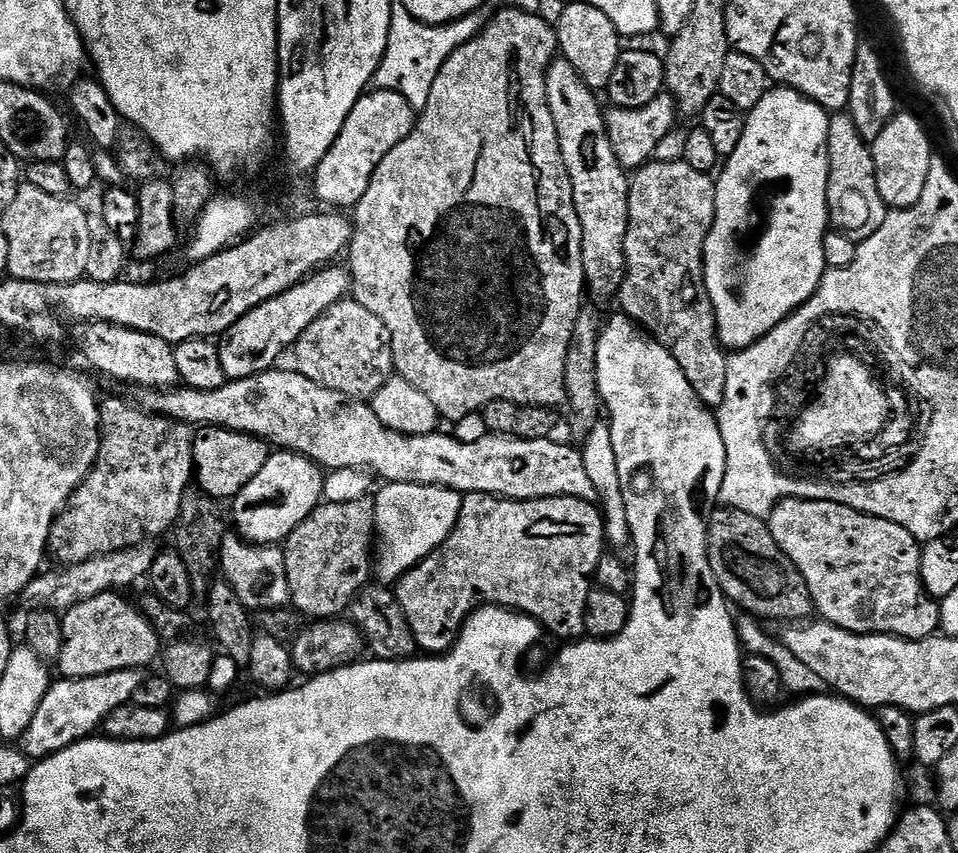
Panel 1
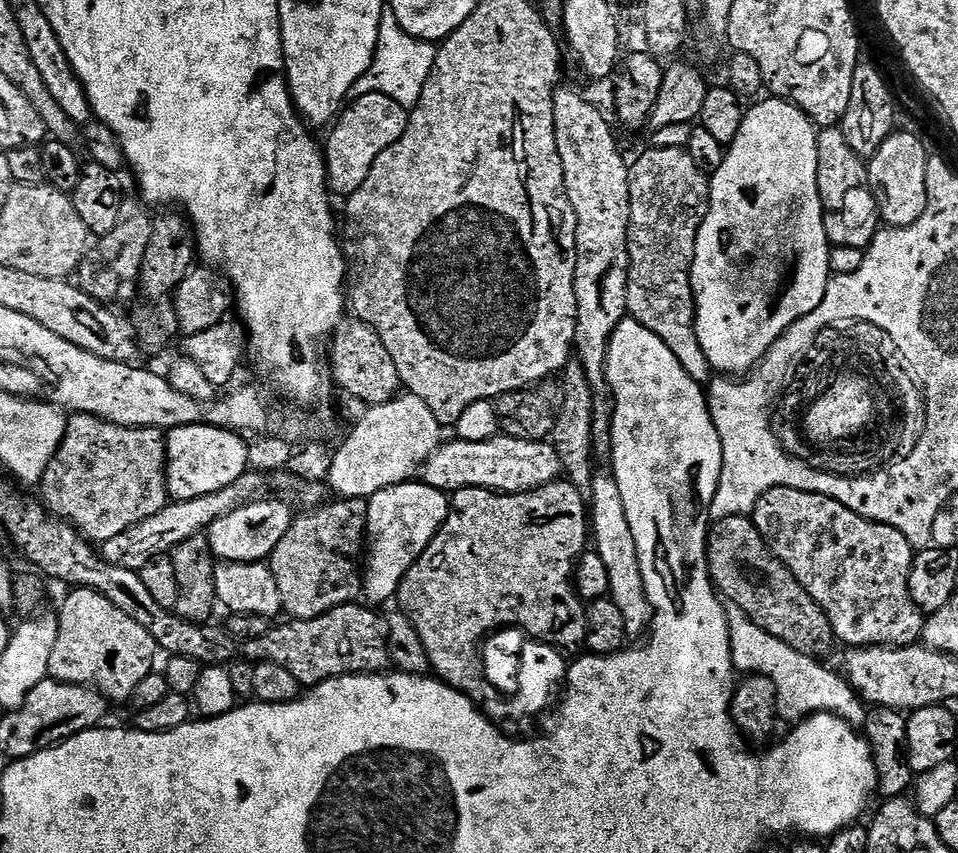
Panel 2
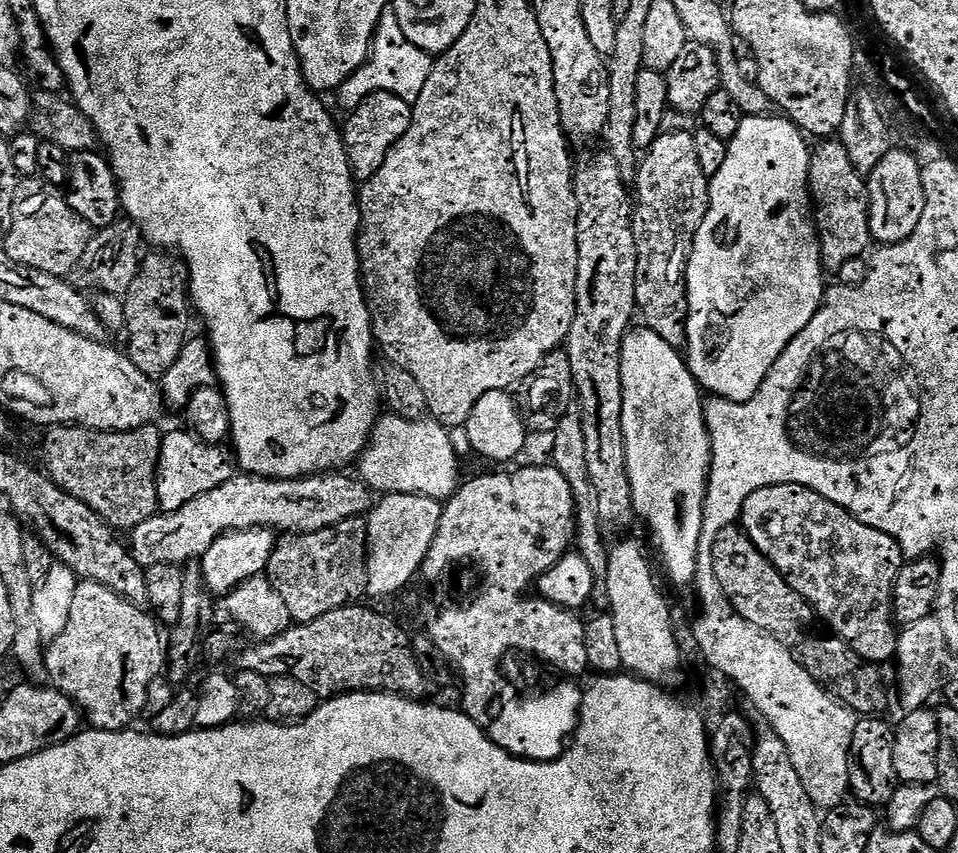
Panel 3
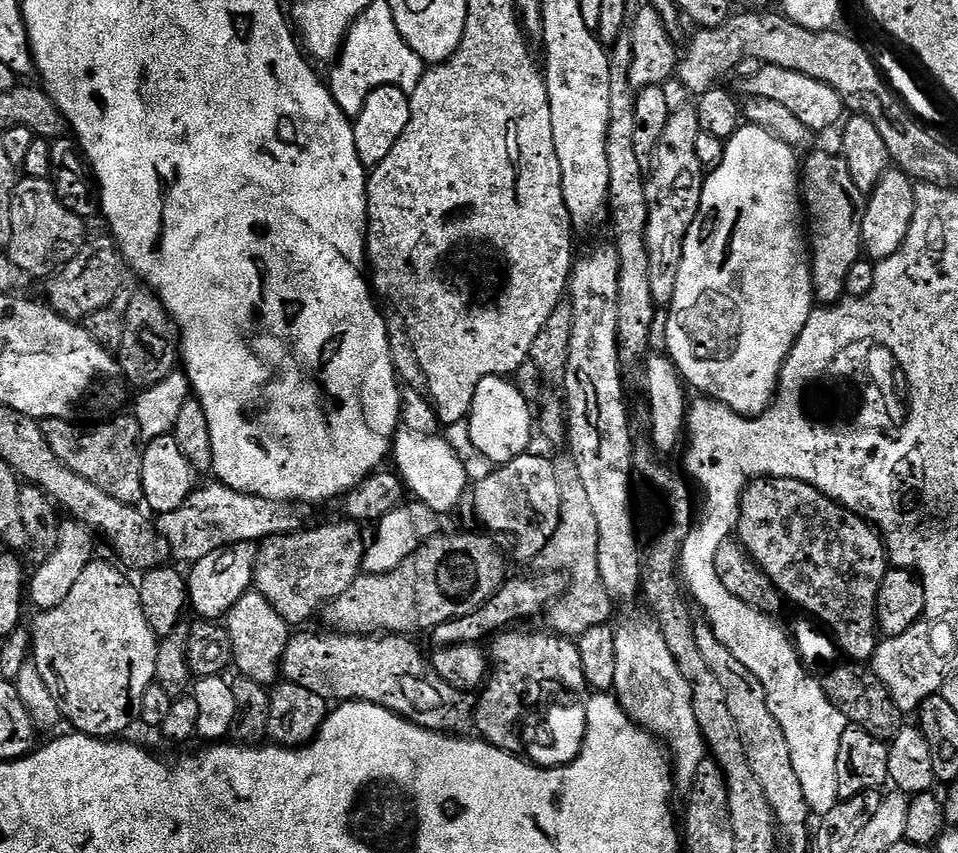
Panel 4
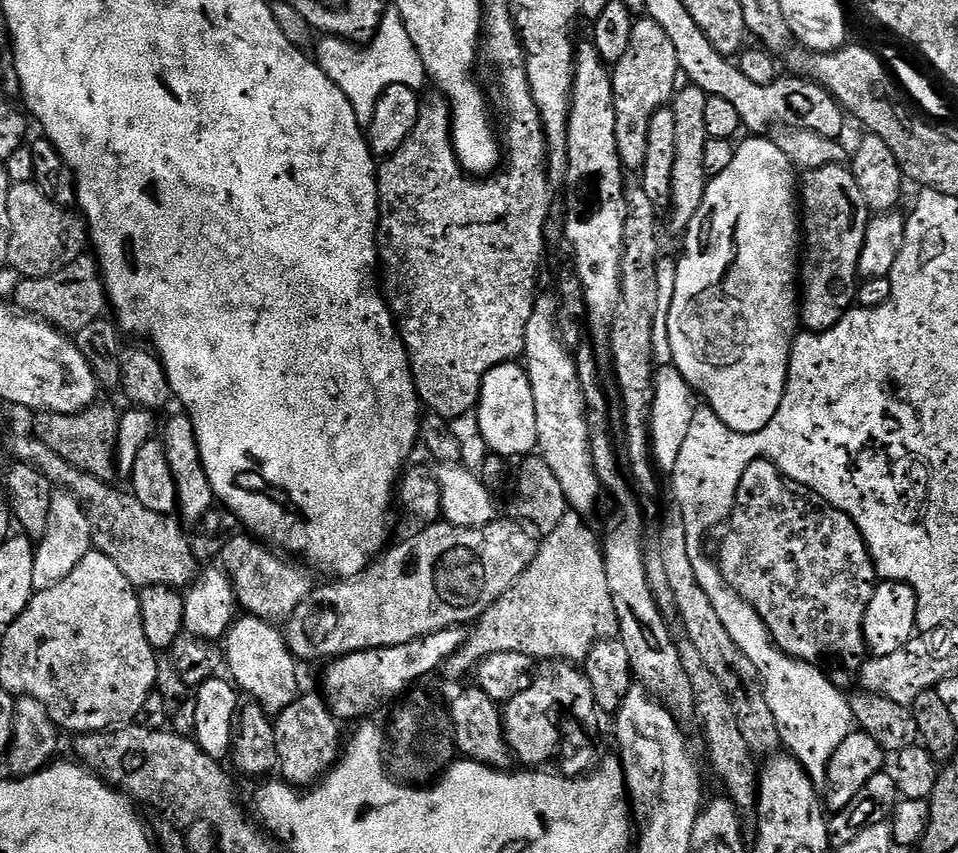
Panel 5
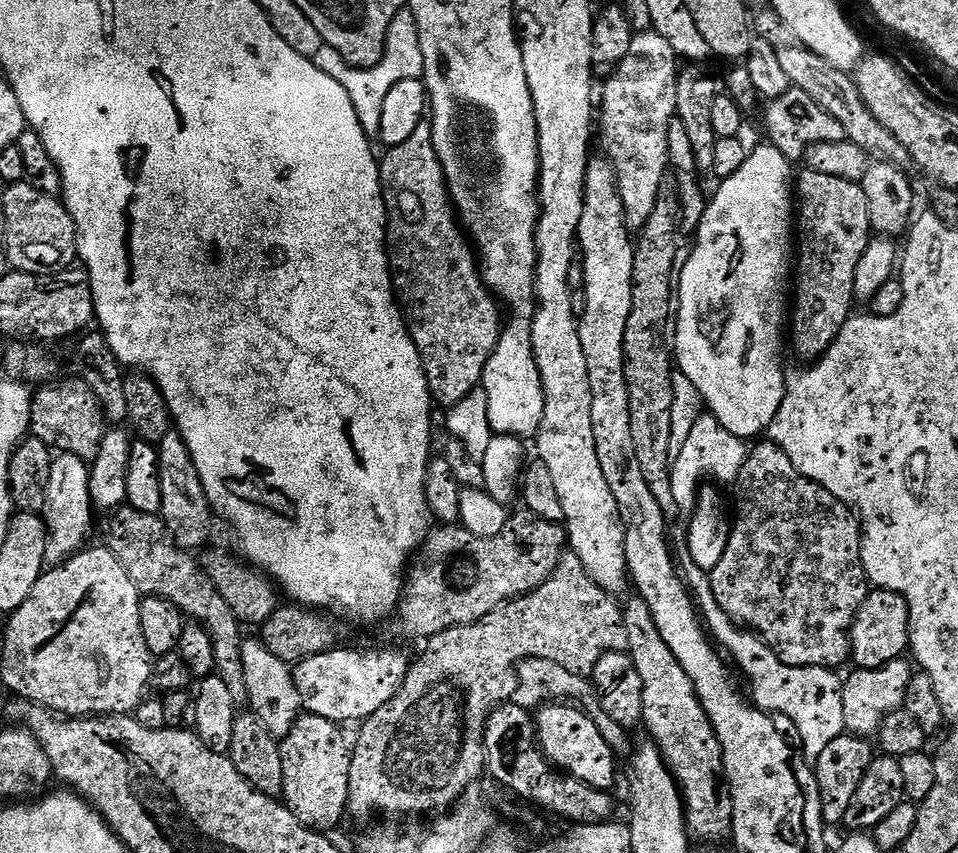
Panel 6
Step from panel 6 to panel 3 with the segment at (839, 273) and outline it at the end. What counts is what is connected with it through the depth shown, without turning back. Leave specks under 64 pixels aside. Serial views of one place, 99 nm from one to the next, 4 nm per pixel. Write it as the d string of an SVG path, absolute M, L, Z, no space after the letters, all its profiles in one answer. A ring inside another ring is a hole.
M828 138L811 149L812 161L808 167L808 190L812 194L816 235L820 242L820 263L828 274L838 274L850 258L858 258L867 253L868 244L873 243L870 232L870 210L868 209L868 186L865 177L857 172L850 154L840 145L839 139Z

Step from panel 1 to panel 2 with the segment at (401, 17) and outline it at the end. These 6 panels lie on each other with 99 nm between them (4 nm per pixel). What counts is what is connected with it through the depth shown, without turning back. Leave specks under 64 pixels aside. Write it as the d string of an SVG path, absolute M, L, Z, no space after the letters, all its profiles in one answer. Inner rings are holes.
M385 10L380 19L376 56L372 59L366 74L362 74L358 82L354 82L352 96L365 96L377 92L386 94L386 98L394 98L394 102L398 102L404 108L415 108L418 98L422 98L422 86L426 86L426 78L430 78L430 70L436 61L436 50L435 43L406 34L394 13Z

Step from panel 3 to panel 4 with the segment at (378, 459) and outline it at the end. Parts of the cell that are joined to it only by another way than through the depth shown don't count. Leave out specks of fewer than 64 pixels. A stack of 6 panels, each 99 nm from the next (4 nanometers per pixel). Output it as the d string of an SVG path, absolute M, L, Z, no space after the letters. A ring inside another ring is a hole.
M400 430L396 433L390 456L393 461L396 459L394 468L405 487L421 504L432 508L436 513L445 514L454 511L463 500L465 503L470 488L468 472L464 469L465 461L449 446L447 439L439 435L419 436Z

